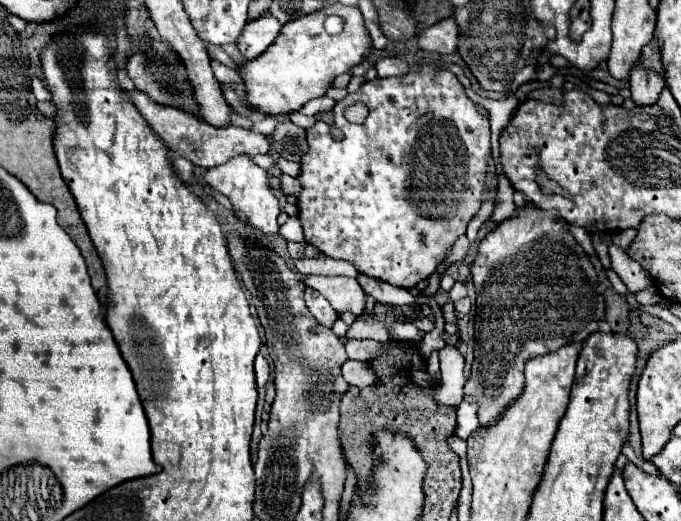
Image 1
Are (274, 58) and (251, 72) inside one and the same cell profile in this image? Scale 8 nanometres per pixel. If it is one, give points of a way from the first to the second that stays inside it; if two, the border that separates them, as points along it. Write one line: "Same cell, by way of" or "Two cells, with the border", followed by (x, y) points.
Same cell, by way of (263, 63)

